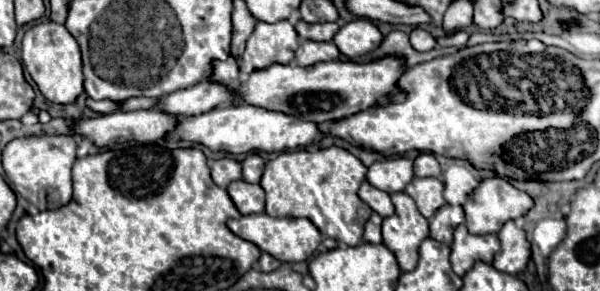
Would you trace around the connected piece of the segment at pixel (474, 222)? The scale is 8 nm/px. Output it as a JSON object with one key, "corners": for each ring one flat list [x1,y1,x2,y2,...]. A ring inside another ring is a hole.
{"corners":[[491,177,491,179,483,179,479,187,469,193,463,205,463,211,467,217,467,229,473,235,487,235,487,233,497,233,505,221,525,215,531,207,533,207,533,201,525,191,519,191,503,177]]}

